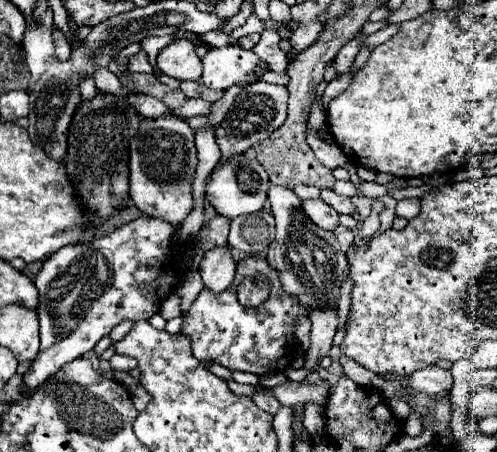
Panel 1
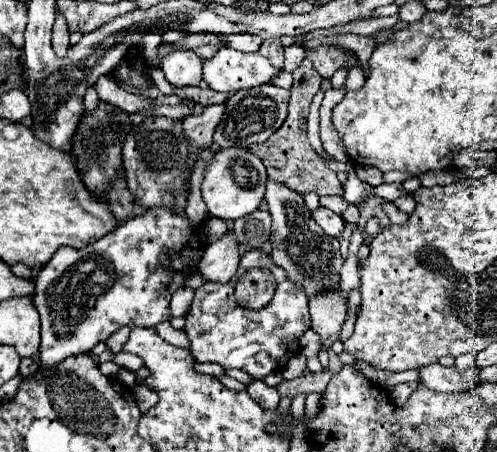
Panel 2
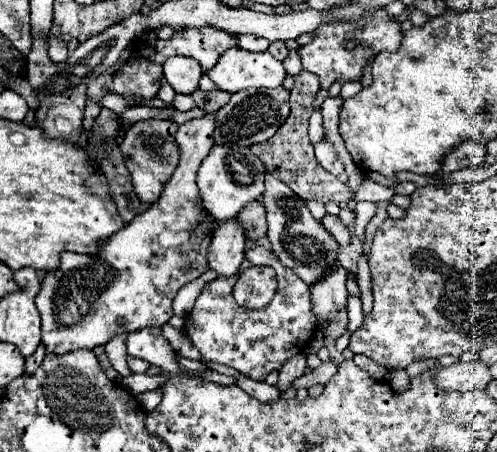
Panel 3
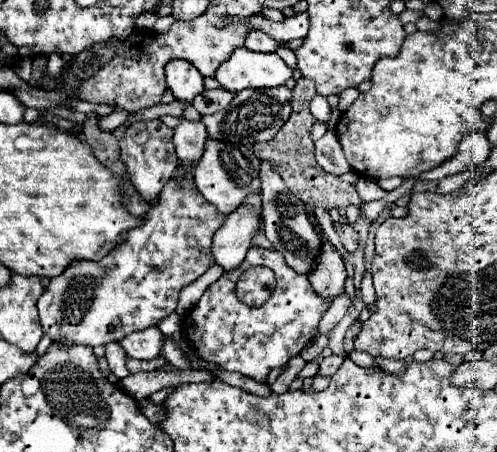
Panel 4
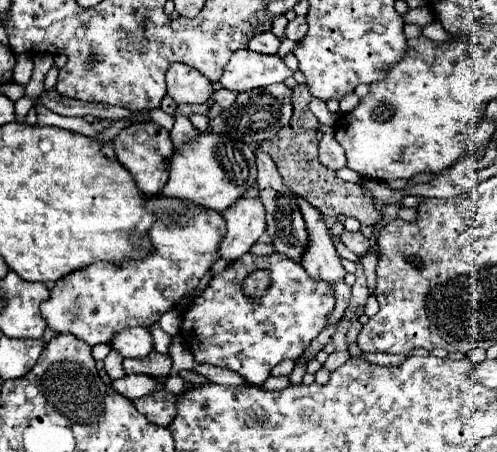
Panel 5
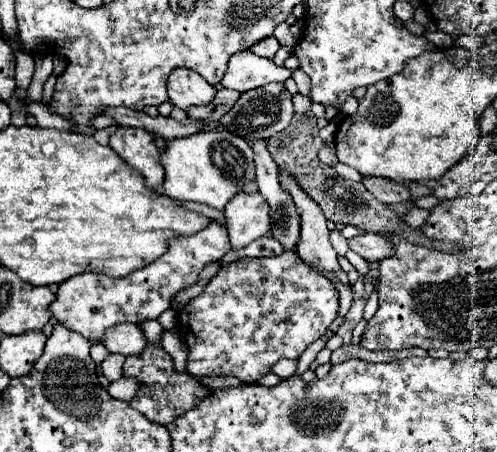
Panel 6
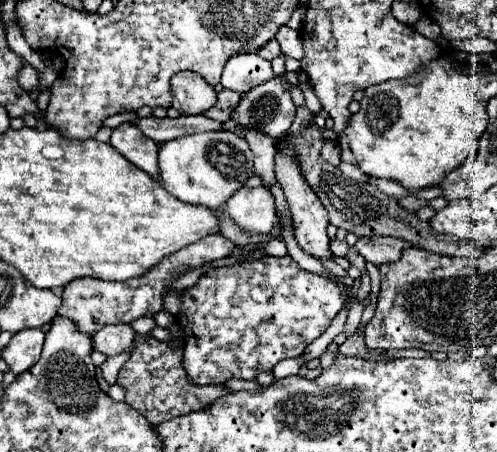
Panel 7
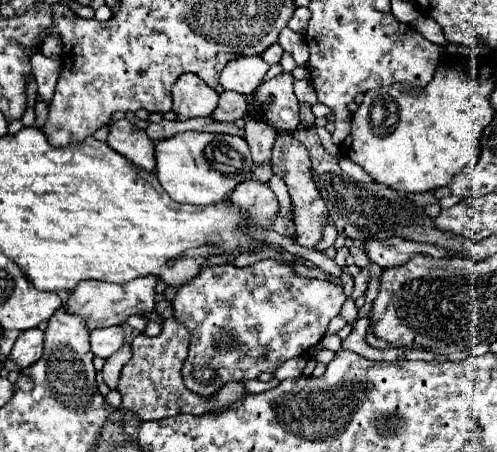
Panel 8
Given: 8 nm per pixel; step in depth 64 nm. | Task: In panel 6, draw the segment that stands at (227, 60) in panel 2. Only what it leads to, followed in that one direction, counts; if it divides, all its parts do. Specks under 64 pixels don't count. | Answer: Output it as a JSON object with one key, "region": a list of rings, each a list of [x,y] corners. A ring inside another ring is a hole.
{"region":[[[242,50],[230,58],[228,70],[222,78],[222,86],[236,92],[248,92],[270,82],[284,82],[290,76],[292,70],[288,70],[286,66],[278,66],[270,58],[256,56],[250,50]]]}

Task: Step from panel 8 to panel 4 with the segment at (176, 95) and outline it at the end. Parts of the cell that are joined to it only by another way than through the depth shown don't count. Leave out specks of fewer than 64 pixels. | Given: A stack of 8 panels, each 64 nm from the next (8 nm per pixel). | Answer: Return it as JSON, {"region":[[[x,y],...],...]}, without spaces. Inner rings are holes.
{"region":[[[170,60],[166,64],[166,82],[176,100],[192,100],[204,90],[202,74],[188,60]]]}

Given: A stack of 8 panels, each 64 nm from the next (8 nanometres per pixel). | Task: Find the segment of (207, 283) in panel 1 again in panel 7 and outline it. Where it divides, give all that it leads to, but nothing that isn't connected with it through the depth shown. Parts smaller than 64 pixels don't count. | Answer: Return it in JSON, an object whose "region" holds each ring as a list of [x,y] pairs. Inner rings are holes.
{"region":[[[240,188],[228,202],[226,202],[228,216],[236,222],[238,228],[246,230],[248,234],[270,234],[274,228],[274,196],[258,188]]]}

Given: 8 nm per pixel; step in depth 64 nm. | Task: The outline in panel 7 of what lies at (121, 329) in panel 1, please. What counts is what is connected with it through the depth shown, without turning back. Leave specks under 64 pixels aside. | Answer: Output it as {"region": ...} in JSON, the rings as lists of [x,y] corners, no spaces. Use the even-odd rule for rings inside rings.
{"region":[[[116,354],[112,358],[106,358],[106,362],[100,366],[102,368],[102,374],[104,378],[108,380],[108,384],[114,384],[116,378],[118,378],[118,372],[120,368],[124,366],[124,362],[128,360],[128,354]]]}

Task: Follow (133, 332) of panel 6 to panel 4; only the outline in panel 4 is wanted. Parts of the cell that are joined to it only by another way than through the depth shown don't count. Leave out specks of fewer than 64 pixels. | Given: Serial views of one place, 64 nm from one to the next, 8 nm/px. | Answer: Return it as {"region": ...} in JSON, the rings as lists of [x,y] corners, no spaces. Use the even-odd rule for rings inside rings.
{"region":[[[146,328],[144,332],[132,332],[120,340],[126,354],[130,358],[140,360],[154,360],[162,356],[162,346],[166,342],[166,336],[160,328]]]}

